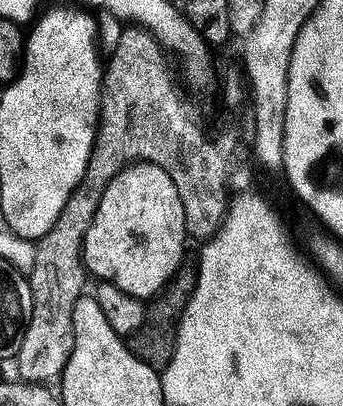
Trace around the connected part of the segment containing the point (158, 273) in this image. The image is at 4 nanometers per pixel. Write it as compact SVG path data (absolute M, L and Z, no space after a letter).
M140 161L138 165L122 169L113 183L109 183L101 199L101 207L97 207L97 215L89 227L89 235L85 235L83 265L96 282L112 285L140 299L158 298L171 284L176 273L184 268L183 252L187 249L187 241L189 242L189 234L185 203L181 203L181 195L177 195L173 179L169 179L169 175L161 167Z

